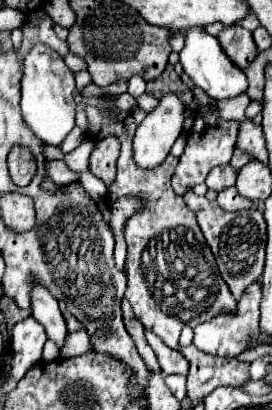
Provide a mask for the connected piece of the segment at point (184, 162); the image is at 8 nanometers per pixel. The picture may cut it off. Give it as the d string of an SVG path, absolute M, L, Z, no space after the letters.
M194 86L192 92L194 92L196 100L200 102L200 108L198 108L194 126L190 130L184 154L180 156L180 164L178 164L178 168L176 168L174 176L172 176L172 186L174 186L174 190L178 194L186 186L196 186L196 184L204 182L206 174L212 168L222 166L222 164L230 164L230 158L232 158L232 154L236 150L236 138L238 138L238 128L240 128L240 122L222 120L218 116L218 108L216 108L216 100L214 98L208 98L202 90L198 90L198 86Z

